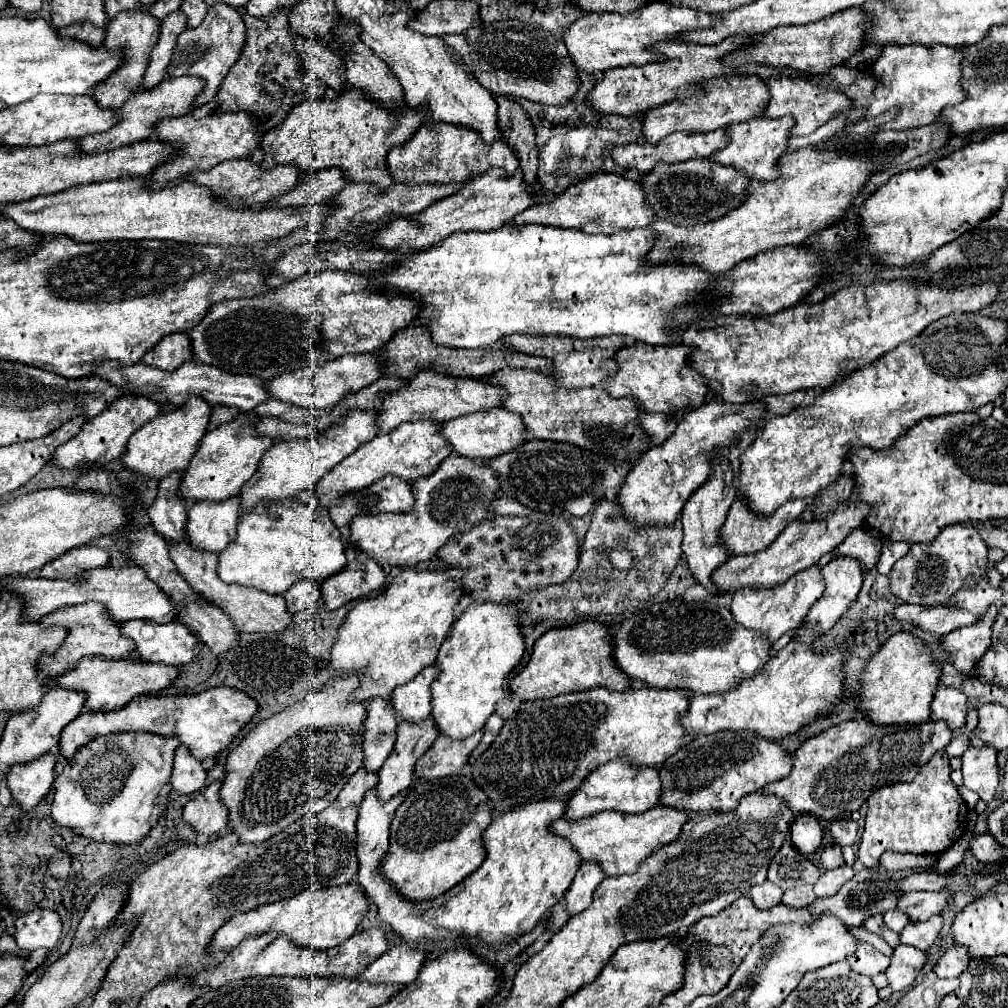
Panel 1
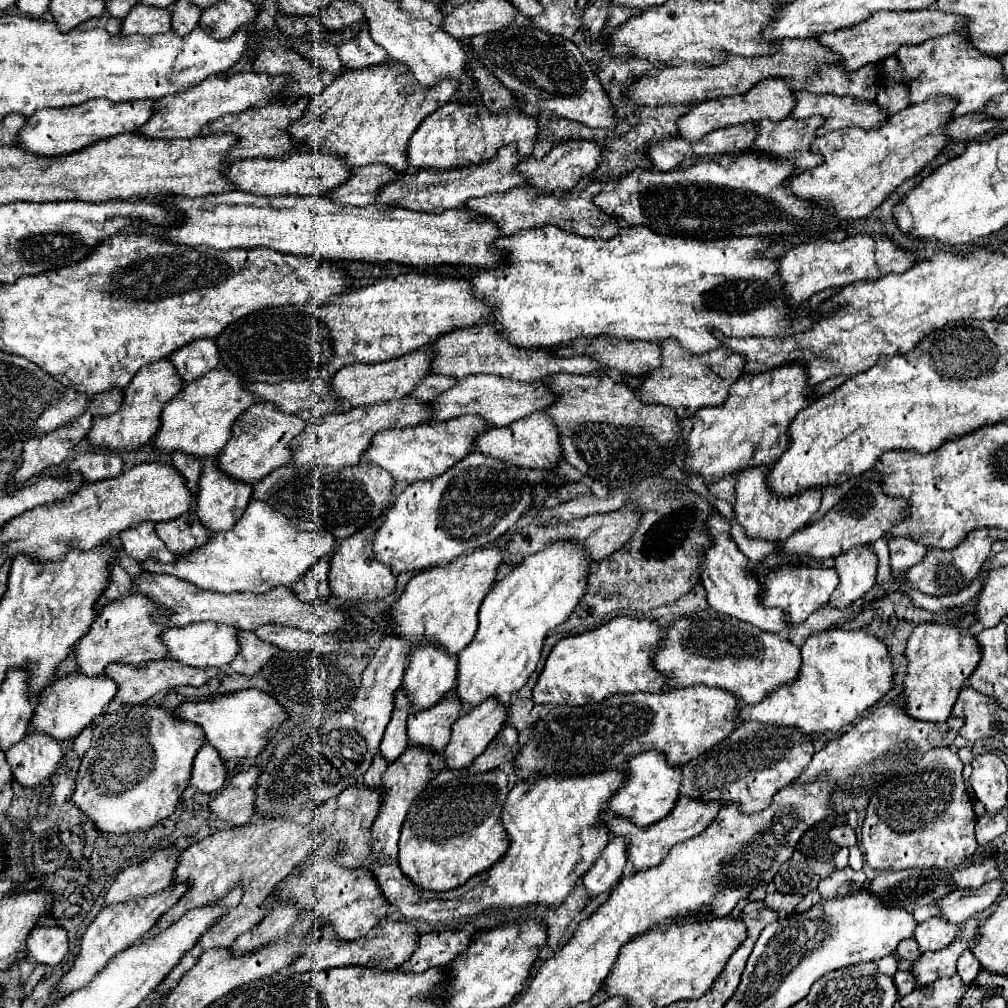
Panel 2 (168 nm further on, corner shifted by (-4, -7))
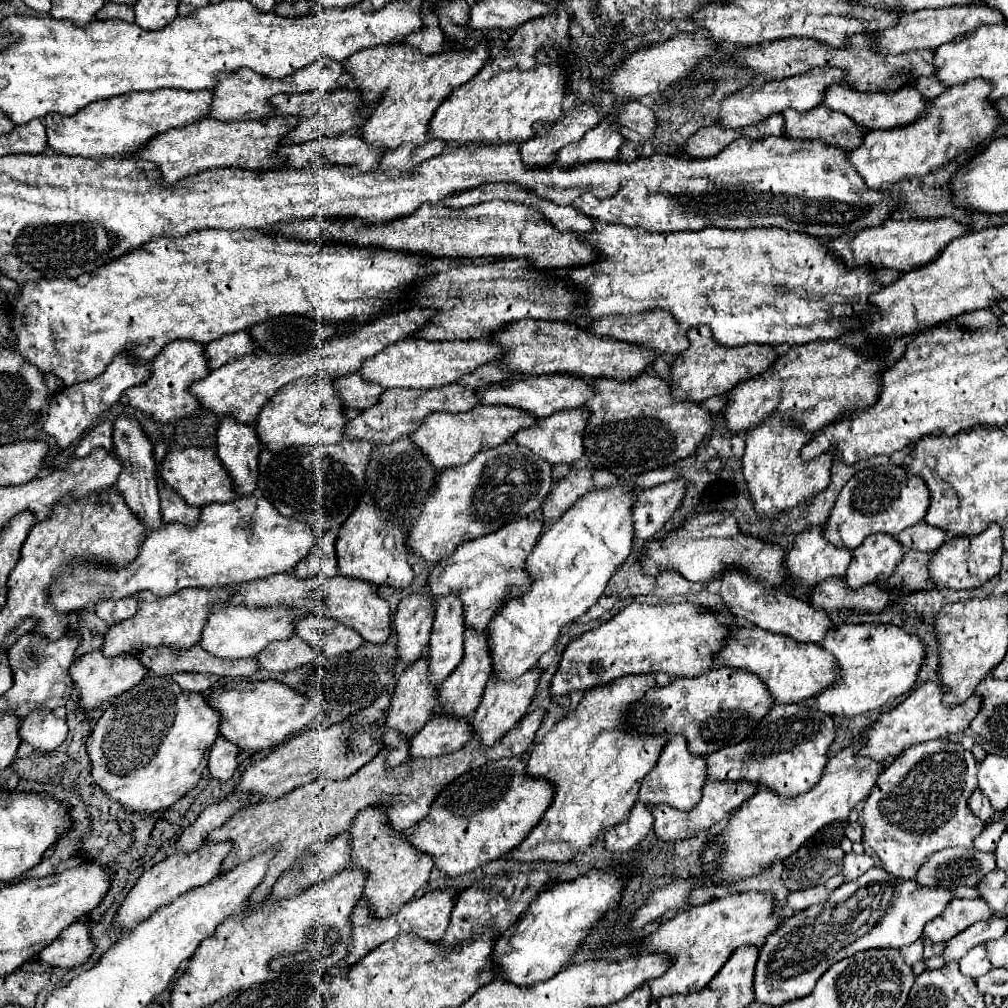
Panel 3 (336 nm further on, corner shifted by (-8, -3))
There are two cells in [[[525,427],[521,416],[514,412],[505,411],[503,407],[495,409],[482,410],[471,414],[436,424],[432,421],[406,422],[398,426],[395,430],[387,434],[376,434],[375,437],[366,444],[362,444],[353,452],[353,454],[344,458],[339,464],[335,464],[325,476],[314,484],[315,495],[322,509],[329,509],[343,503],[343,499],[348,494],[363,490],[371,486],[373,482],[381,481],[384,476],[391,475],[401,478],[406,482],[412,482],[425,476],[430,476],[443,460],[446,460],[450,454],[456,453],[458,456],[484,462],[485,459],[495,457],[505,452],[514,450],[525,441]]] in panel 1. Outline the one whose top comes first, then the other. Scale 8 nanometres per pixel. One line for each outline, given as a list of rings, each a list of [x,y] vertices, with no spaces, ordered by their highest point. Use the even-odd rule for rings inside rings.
[[[503,407],[473,412],[442,422],[439,433],[451,446],[452,453],[480,462],[514,450],[527,438],[521,416],[509,410],[505,411]]]
[[[432,421],[406,422],[387,434],[376,434],[366,444],[362,444],[353,454],[335,464],[325,476],[314,484],[315,495],[322,509],[329,509],[343,503],[348,494],[363,490],[373,482],[391,475],[412,482],[430,476],[443,460],[452,454],[452,448],[441,437],[440,424]]]

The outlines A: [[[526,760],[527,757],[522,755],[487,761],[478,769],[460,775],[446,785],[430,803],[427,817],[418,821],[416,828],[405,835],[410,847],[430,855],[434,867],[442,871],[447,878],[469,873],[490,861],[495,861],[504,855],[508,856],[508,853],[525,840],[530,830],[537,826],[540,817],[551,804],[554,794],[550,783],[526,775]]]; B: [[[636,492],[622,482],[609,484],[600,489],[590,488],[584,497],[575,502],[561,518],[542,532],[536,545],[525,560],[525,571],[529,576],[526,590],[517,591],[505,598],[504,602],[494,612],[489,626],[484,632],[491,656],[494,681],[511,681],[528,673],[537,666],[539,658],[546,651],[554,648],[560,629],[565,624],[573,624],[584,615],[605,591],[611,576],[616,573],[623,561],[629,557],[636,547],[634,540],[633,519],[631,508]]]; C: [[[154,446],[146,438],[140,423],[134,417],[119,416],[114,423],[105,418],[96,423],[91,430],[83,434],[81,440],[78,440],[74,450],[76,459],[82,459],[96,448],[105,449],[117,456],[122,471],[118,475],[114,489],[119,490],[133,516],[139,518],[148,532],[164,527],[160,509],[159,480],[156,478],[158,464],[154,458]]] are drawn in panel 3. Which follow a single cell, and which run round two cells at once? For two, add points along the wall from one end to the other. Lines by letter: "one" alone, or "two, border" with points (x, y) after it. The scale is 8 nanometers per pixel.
A: one
B: one
C: two, border (113, 423), (112, 442), (114, 452)

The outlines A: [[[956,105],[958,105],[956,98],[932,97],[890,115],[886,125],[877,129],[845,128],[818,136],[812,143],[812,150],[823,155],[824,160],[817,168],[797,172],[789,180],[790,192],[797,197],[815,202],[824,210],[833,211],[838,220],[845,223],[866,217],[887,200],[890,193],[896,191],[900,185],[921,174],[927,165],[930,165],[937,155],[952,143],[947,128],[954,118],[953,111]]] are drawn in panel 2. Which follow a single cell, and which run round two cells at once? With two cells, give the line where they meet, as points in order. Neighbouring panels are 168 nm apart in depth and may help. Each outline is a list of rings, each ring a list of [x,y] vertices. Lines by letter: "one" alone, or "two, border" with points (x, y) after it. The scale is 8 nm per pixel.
A: one

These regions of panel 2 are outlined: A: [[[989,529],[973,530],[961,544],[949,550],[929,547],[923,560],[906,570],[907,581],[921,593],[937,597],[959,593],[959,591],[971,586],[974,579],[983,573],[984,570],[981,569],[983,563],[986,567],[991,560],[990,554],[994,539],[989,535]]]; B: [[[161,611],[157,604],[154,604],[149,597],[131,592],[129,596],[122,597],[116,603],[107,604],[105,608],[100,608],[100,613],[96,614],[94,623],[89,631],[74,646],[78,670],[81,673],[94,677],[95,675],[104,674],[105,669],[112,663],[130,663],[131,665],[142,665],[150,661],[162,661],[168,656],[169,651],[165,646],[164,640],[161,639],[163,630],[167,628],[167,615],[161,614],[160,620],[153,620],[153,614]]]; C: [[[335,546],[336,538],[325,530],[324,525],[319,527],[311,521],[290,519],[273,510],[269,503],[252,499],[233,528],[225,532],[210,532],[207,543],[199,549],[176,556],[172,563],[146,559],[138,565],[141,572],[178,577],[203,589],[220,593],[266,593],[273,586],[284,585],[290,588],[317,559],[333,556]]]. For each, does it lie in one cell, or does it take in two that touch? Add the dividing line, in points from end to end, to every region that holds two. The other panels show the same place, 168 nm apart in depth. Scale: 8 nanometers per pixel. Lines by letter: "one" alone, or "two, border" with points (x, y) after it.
A: one
B: one
C: one

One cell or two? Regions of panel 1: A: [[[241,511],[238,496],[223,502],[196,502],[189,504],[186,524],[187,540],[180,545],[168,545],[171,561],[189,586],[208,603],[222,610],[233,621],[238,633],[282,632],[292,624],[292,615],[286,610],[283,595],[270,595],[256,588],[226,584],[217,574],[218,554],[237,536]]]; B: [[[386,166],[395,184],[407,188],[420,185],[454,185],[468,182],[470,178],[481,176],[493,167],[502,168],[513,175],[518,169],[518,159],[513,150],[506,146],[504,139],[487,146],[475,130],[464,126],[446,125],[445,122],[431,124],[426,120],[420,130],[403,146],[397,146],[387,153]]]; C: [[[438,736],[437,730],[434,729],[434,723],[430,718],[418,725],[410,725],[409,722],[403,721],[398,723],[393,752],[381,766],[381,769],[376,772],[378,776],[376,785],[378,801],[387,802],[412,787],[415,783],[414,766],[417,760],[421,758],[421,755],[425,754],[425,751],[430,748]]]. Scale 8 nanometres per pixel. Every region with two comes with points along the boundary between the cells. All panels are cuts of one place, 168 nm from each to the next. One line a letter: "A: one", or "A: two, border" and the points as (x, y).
A: two, border (188, 540), (192, 548), (200, 552), (212, 552), (217, 555)
B: one
C: one

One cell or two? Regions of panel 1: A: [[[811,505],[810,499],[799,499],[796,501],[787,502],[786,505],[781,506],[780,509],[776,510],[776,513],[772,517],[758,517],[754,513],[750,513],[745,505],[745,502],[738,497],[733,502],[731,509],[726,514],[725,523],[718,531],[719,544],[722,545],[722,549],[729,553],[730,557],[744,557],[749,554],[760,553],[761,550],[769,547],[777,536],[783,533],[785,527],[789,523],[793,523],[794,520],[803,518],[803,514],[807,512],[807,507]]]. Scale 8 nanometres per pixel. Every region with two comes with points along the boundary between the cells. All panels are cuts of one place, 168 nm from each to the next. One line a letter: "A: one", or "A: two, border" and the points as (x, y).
A: one

